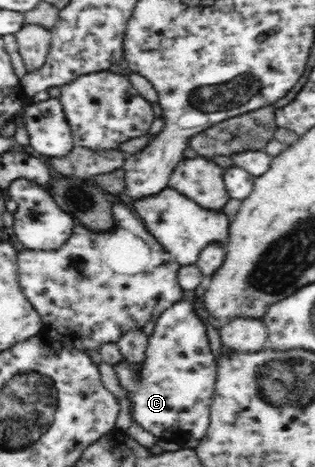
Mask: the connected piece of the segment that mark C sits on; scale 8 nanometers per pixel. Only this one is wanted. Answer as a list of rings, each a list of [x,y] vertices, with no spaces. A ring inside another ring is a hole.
[[[185,299],[176,302],[153,323],[154,330],[148,337],[148,346],[140,370],[132,370],[125,360],[120,360],[113,366],[120,384],[129,393],[128,399],[132,400],[130,402],[132,419],[158,439],[200,440],[209,427],[209,406],[216,392],[217,358],[210,351],[205,324],[196,313],[192,303]]]

